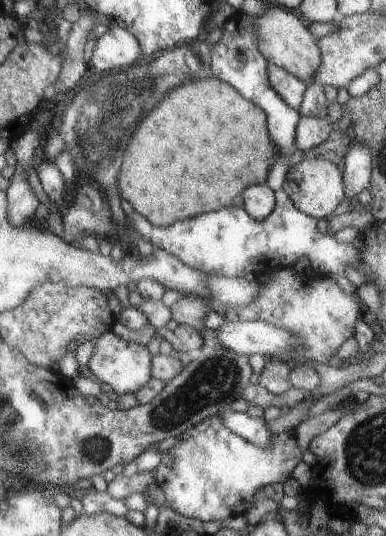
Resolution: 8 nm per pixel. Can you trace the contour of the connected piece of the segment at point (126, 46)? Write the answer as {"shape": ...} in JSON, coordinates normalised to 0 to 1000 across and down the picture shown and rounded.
{"shape":[[[285,47],[262,69],[249,75],[236,118],[251,132],[267,129],[303,129],[339,121],[360,106],[360,76],[329,62],[326,54],[303,54],[303,47]]]}

